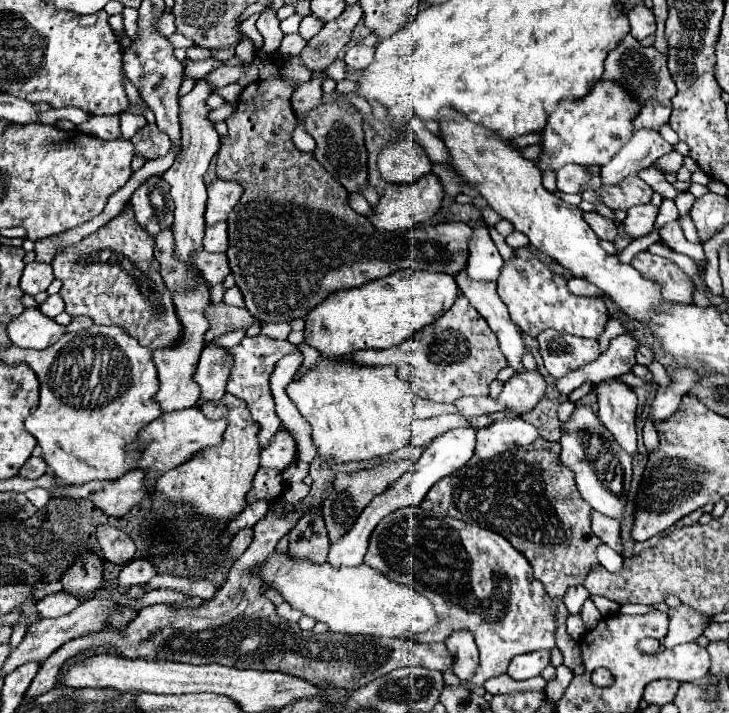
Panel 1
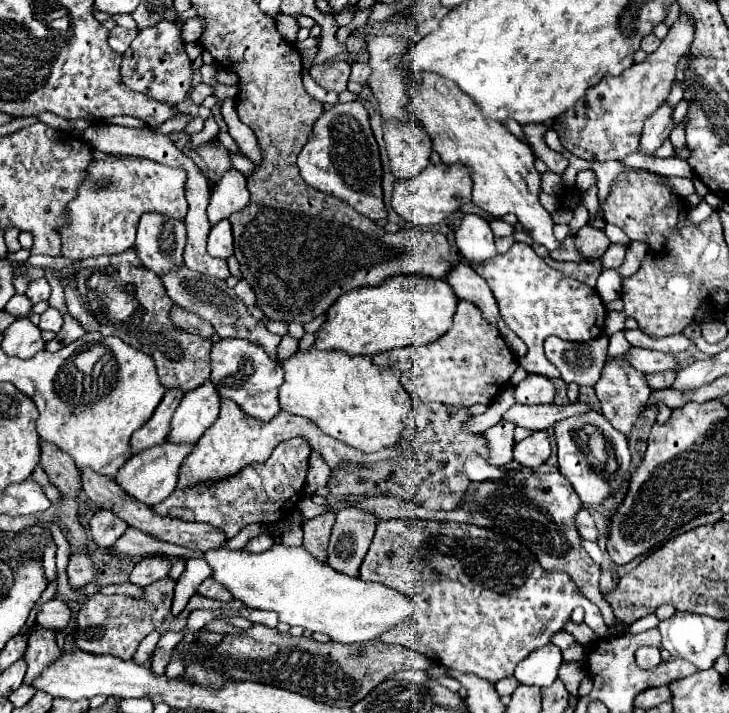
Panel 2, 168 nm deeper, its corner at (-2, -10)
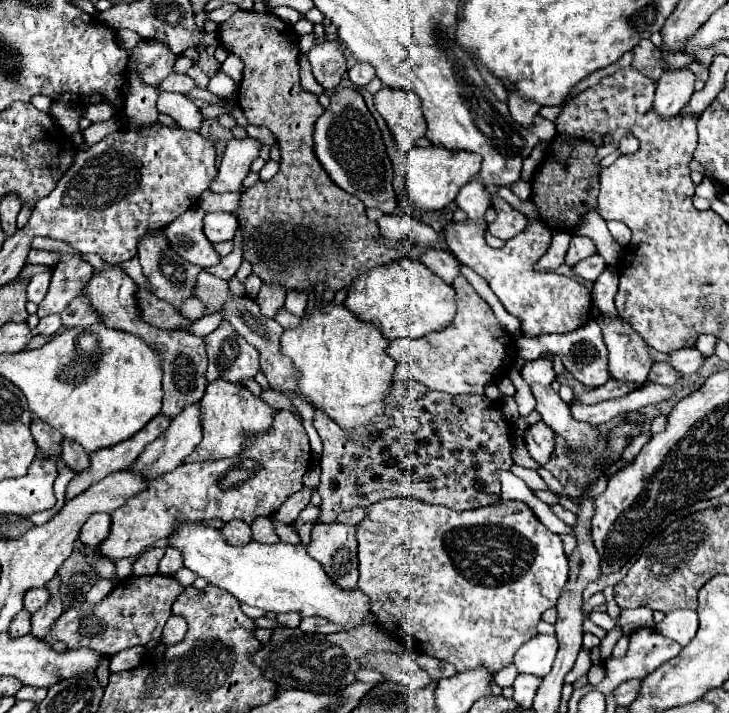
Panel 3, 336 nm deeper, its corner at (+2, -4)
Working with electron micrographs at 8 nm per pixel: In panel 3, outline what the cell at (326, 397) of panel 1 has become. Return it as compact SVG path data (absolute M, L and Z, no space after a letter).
M324 304L322 310L314 308L310 316L302 318L302 324L298 328L284 330L280 340L280 352L294 362L294 368L298 372L296 376L298 390L304 392L304 396L326 416L330 416L340 428L354 432L366 432L374 418L382 416L386 410L384 396L392 388L392 374L396 368L396 360L392 360L386 354L386 346L388 340L382 338L376 326L360 322L342 304L340 306Z

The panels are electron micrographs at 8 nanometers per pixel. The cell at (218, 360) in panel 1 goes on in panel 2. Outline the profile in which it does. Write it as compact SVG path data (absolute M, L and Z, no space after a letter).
M208 380L200 388L188 392L172 416L172 430L168 442L192 442L196 444L204 430L218 418L220 396L214 384Z

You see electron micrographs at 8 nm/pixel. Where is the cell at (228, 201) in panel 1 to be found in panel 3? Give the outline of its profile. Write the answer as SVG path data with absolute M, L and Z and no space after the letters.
M232 138L224 150L222 164L218 168L218 176L212 180L210 190L216 194L222 192L240 192L242 190L242 180L250 172L252 160L258 156L258 148L262 144L254 138Z

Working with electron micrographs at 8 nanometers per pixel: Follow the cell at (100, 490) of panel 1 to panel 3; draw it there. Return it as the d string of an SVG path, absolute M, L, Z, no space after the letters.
M104 512L92 514L80 530L80 542L90 544L90 546L102 544L102 540L108 538L108 534L110 534L110 526L112 526L110 514L104 514Z

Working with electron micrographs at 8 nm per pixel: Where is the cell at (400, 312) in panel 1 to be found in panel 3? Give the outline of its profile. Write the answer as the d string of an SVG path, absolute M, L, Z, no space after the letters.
M412 258L376 266L360 274L356 280L352 280L344 306L366 324L378 326L386 340L422 338L430 332L444 330L454 320L456 312L454 288L444 284L444 280L438 278L420 260Z

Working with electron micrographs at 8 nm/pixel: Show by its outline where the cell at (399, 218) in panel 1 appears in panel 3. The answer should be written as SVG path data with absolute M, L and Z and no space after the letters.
M412 148L404 156L404 168L408 176L408 192L414 202L414 206L422 212L434 212L446 208L450 202L454 202L456 194L462 186L466 186L472 176L480 172L482 158L478 154L470 152L452 152L446 148Z

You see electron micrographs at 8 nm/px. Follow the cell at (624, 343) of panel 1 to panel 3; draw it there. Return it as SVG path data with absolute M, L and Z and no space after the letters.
M680 348L672 350L666 362L676 368L676 372L680 372L682 376L690 376L702 366L702 354L696 348Z

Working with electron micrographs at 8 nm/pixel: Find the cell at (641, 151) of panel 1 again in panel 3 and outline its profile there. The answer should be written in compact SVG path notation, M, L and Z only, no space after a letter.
M686 68L678 70L676 76L672 76L670 72L664 72L656 86L656 100L652 106L654 112L662 120L670 120L672 116L676 116L680 108L690 100L694 92L694 80L696 76Z

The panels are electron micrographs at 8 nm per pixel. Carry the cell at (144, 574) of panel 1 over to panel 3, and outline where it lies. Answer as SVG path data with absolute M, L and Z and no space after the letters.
M152 548L144 552L136 562L134 562L134 574L136 576L148 576L158 572L158 562L164 556L164 548Z

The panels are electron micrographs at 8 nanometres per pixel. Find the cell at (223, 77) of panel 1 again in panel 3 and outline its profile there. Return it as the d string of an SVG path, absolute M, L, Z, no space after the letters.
M186 74L168 76L168 80L164 80L164 84L160 84L162 90L168 90L168 92L180 92L180 94L188 94L194 86L196 86L196 82L194 82L190 76L186 76Z

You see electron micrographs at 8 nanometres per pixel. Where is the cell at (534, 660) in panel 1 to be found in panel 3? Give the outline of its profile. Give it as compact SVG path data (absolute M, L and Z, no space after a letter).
M538 634L524 642L514 656L514 666L520 674L534 674L538 678L546 676L554 664L558 642L554 636Z

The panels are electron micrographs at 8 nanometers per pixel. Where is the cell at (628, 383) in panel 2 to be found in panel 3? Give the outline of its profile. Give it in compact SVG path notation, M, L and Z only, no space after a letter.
M608 318L608 322L602 322L600 326L608 348L610 378L618 382L644 384L654 360L650 358L642 336L618 318Z

